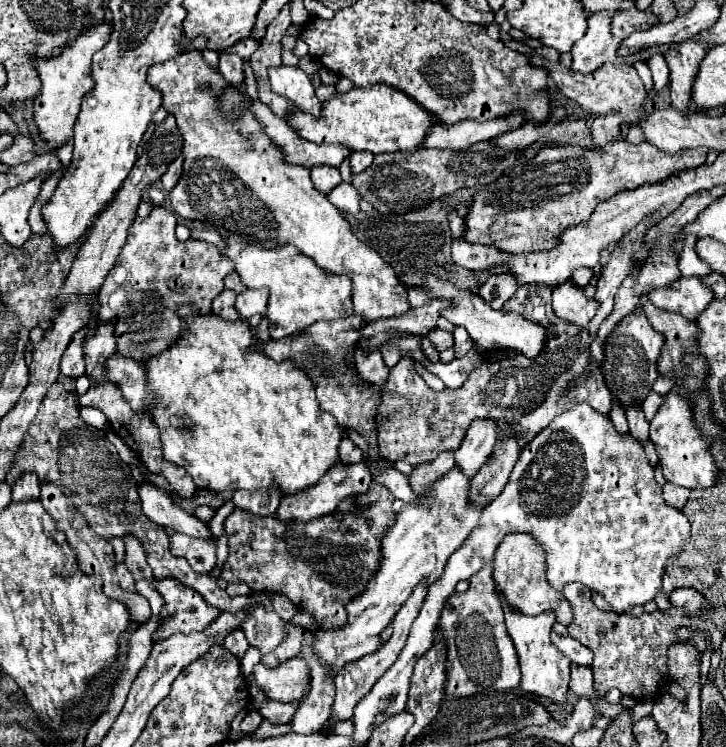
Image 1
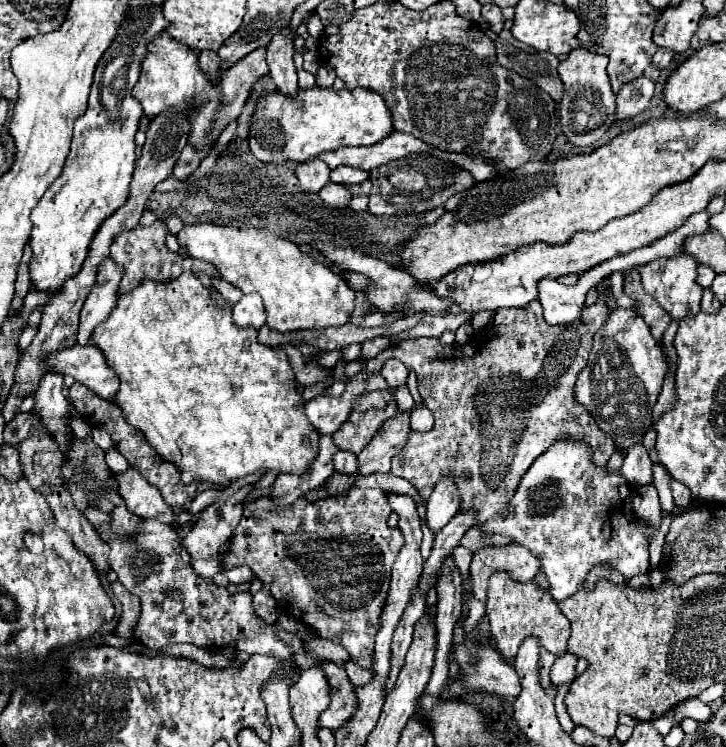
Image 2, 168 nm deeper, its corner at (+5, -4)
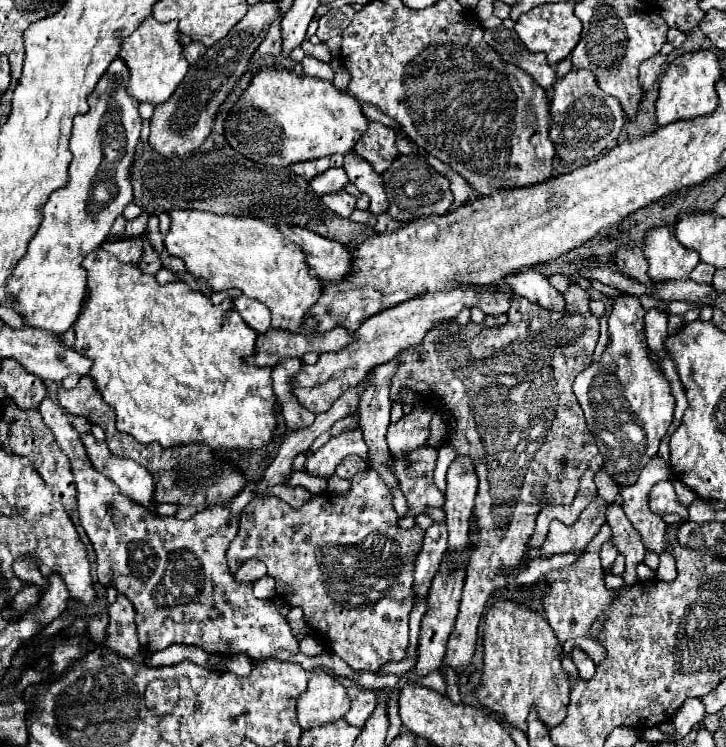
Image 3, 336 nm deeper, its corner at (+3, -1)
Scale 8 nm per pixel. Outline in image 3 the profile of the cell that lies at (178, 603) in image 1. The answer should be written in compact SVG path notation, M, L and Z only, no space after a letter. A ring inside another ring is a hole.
M47 395L39 405L41 417L45 425L53 431L59 447L71 461L71 473L77 485L77 503L79 503L79 521L89 535L95 551L97 551L97 579L101 585L113 585L119 593L127 595L137 611L137 635L139 643L149 651L161 651L171 643L187 643L197 645L207 653L219 653L232 656L247 653L251 659L265 659L277 655L281 649L291 655L299 653L299 643L293 637L287 621L277 611L277 607L269 599L255 599L253 585L237 583L233 573L227 567L227 547L237 535L239 517L229 513L229 507L213 505L199 513L195 513L187 521L179 521L177 517L161 517L143 505L123 497L113 481L109 481L103 473L99 473L81 443L81 435L69 421L69 415Z

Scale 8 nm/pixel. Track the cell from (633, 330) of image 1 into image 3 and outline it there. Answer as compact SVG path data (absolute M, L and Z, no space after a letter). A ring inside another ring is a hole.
M623 295L613 301L613 313L609 315L609 341L599 361L593 361L587 369L575 377L573 393L585 411L585 419L593 437L597 439L597 447L605 459L603 469L613 477L613 481L621 487L631 485L639 479L639 471L645 463L657 453L661 437L667 433L673 421L675 397L671 393L669 381L659 369L659 365L649 357L647 337L645 337L645 309L639 299L633 295Z

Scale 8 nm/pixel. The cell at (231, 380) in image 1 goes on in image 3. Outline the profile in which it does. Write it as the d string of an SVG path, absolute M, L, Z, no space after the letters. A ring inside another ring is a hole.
M103 249L93 251L82 263L83 267L89 273L89 301L83 309L83 313L79 315L77 323L75 323L75 351L83 353L85 357L93 359L93 369L91 369L91 379L95 381L95 387L99 389L99 393L105 397L105 401L115 409L117 413L117 429L123 433L133 435L139 443L151 443L157 441L161 443L161 447L173 447L175 443L179 445L205 445L213 451L217 449L235 449L239 455L249 455L255 453L259 449L263 449L277 431L277 415L275 415L275 393L273 393L273 379L271 379L271 371L273 367L253 367L249 365L245 359L251 357L253 353L257 353L255 347L255 329L251 329L235 311L233 307L233 299L225 299L219 305L213 305L211 299L199 291L193 291L185 281L177 281L171 285L159 285L157 279L153 275L145 275L141 273L135 265L121 265L113 255L109 255Z

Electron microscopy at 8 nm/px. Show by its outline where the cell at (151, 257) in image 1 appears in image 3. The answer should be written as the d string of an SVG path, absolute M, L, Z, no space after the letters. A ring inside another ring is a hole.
M145 233L145 235L141 235L139 239L143 241L143 255L141 255L141 261L139 261L139 265L137 265L137 267L139 267L143 273L157 275L157 271L161 271L161 269L163 269L163 263L161 263L161 259L159 259L159 253L151 247L147 233Z

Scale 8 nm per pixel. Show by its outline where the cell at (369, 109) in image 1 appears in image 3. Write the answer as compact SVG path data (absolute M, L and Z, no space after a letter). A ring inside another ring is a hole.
M263 67L229 111L225 137L233 149L251 161L285 167L335 153L349 153L369 123L359 99L347 91L339 91L331 81Z

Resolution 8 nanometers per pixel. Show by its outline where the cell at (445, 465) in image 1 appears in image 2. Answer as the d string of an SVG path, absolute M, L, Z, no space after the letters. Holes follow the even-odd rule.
M473 526L471 527L471 531L465 532L460 544L469 549L473 554L476 554L483 548L505 546L505 544L511 544L511 542L513 540L509 540L507 536L503 535L485 537L478 526Z

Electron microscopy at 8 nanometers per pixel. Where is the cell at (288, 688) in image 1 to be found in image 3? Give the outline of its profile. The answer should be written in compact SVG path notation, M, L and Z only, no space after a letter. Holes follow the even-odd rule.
M311 673L307 691L297 699L297 717L303 731L341 719L351 707L345 687L329 673Z

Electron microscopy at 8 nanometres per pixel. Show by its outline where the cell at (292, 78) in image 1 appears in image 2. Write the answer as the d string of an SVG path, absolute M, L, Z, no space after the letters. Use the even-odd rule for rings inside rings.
M289 22L267 44L267 64L271 68L271 76L277 84L277 90L287 96L295 96L295 92L299 90L297 70L293 66L293 54L295 54L293 38L295 38L295 32L291 30L291 22Z

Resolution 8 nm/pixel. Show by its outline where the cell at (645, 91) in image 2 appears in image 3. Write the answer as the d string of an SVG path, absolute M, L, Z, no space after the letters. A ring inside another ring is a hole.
M655 55L655 57L647 59L647 61L641 65L641 69L639 69L639 85L641 85L643 93L647 93L647 91L655 85L655 81L659 79L661 69L663 69L663 63L665 63L665 57Z

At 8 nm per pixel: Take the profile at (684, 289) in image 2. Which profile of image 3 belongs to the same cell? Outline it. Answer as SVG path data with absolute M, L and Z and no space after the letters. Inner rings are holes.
M671 225L651 229L645 237L643 253L649 263L649 277L655 283L689 279L689 273L699 263L699 255L677 241Z

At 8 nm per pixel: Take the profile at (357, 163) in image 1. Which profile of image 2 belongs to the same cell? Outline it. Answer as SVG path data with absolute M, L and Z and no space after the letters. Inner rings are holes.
M341 166L341 168L335 168L331 170L331 176L329 180L333 184L341 184L341 186L351 186L351 184L361 184L369 178L369 174L365 170L359 170L359 168L351 168L351 166Z

